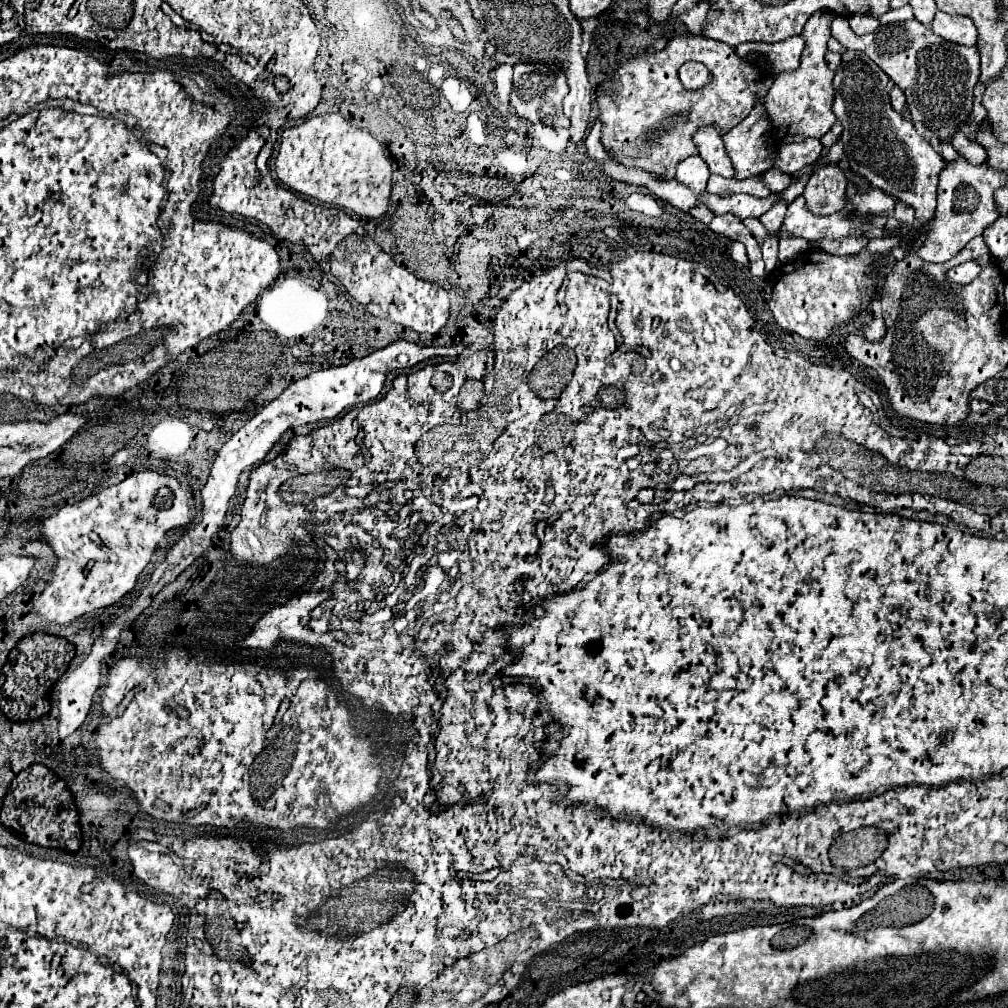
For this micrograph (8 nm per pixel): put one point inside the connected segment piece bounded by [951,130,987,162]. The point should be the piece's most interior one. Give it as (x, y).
(974, 152)

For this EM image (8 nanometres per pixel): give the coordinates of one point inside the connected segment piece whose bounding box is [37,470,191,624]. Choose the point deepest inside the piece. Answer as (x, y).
(145, 505)

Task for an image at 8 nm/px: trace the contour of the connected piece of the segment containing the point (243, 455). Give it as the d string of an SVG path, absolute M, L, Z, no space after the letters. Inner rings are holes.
M397 340L361 360L353 360L345 366L337 366L337 368L327 368L327 370L317 370L311 372L309 376L293 382L291 386L287 386L279 398L275 398L273 402L269 402L257 416L253 416L239 432L233 434L233 438L219 450L209 480L201 490L201 498L203 498L203 518L199 524L195 524L189 532L185 532L181 536L181 540L167 552L167 558L161 566L157 566L157 570L153 572L153 578L157 582L157 576L161 576L161 586L173 582L183 570L187 570L187 566L191 566L197 558L201 558L207 548L211 546L211 538L217 534L217 530L223 526L225 520L225 512L227 512L227 504L237 488L237 478L239 474L257 464L259 460L265 458L265 454L271 450L271 446L281 438L281 434L287 428L293 426L301 426L301 424L311 424L311 422L319 422L319 420L333 420L337 418L347 406L357 406L357 404L365 404L369 400L373 400L383 384L389 372L393 370L401 370L401 368L413 368L417 362L423 362L427 358L433 358L433 350L427 346L419 346L413 342L405 342L405 340Z

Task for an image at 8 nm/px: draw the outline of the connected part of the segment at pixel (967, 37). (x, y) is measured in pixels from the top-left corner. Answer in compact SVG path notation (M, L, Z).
M937 12L935 20L931 24L931 30L937 36L941 36L949 42L961 44L961 46L975 46L977 44L977 26L967 16Z

